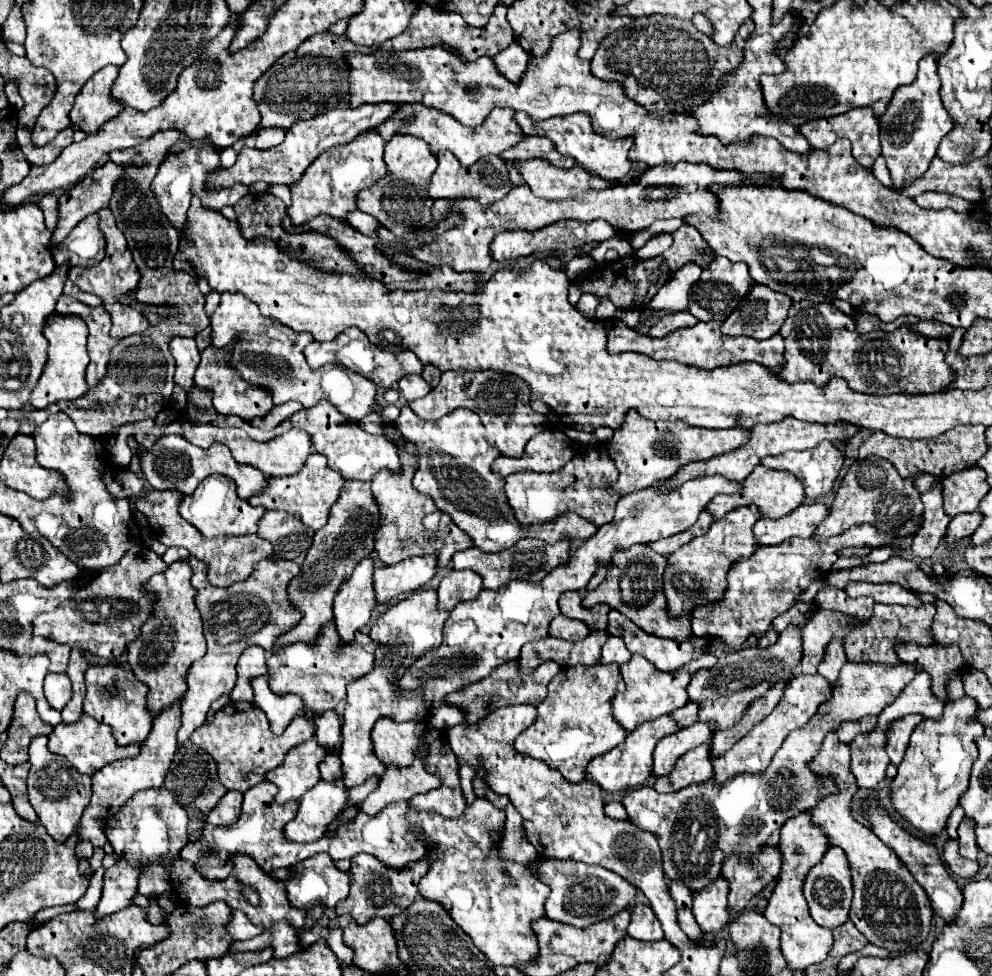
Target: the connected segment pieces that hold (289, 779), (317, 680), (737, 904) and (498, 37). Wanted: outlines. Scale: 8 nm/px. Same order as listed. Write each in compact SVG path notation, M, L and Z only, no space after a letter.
M315 739L295 745L295 749L285 755L285 761L265 775L265 779L279 789L275 803L283 805L287 801L299 801L307 789L317 785L321 779L317 765L323 761L323 757L325 751L319 749Z
M329 623L317 645L305 645L305 643L293 643L285 645L279 653L267 655L267 667L269 667L269 685L275 689L277 695L295 693L303 699L305 711L309 713L323 713L329 709L335 709L339 701L345 697L345 685L355 681L357 677L367 675L373 669L375 661L375 641L369 639L365 633L355 633L355 639L349 645L339 645L333 649L333 655L329 655L329 643L339 643L337 631L333 623Z
M761 849L751 861L729 857L723 865L723 877L729 881L729 905L731 917L749 907L751 899L767 887L771 879L779 875L781 855L779 849Z
M419 5L419 9L411 17L409 27L399 37L393 39L393 49L407 51L407 49L423 49L423 47L441 45L441 47L451 47L467 61L473 61L481 55L497 55L499 51L507 49L513 43L513 31L511 31L505 15L507 15L507 7L499 5L499 9L495 9L493 15L489 17L489 23L483 29L475 29L475 27L467 25L463 21L463 17L459 17L459 13L437 11L437 9L431 9L429 5Z

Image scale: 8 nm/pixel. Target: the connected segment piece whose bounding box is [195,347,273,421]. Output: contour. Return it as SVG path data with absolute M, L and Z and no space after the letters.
M207 347L201 353L201 363L195 371L195 385L211 389L213 391L213 409L217 413L223 415L239 415L245 421L251 421L255 417L263 417L271 411L273 403L271 403L271 395L259 387L249 385L247 381L243 381L229 365L227 365L227 353L225 349L217 349L217 347Z

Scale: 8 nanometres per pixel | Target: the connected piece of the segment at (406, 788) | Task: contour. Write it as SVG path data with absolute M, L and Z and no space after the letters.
M415 759L413 765L407 769L389 767L381 775L377 789L369 793L369 797L359 805L359 809L365 811L367 815L375 815L389 803L407 801L413 795L427 793L439 785L441 785L439 779L423 769L423 761Z

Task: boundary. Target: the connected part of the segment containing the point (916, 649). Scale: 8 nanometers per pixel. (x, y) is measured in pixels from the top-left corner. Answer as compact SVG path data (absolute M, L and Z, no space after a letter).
M899 645L897 655L905 663L919 665L933 677L933 693L939 699L947 699L945 693L945 681L951 671L963 671L965 663L961 657L961 651L957 647L943 647L943 645Z

